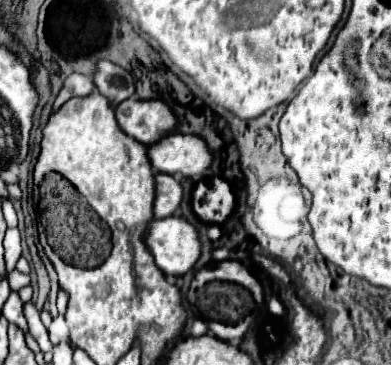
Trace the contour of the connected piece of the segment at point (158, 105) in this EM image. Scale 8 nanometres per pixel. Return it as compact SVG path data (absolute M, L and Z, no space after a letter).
M124 100L116 106L120 128L138 142L152 146L178 128L176 112L164 100Z

